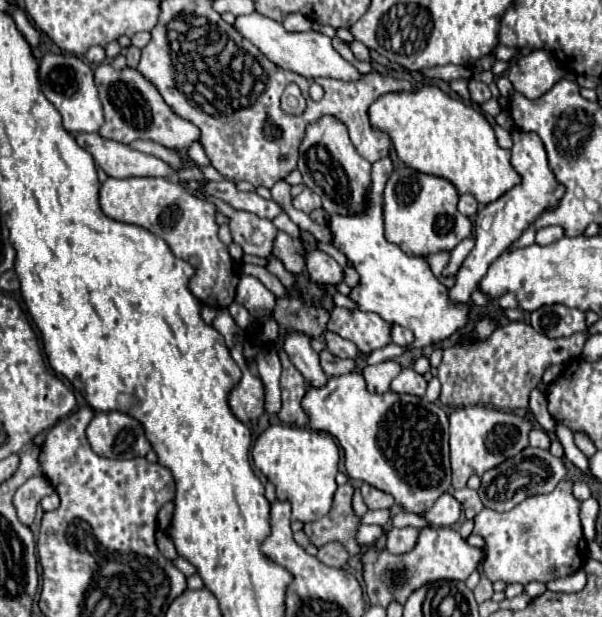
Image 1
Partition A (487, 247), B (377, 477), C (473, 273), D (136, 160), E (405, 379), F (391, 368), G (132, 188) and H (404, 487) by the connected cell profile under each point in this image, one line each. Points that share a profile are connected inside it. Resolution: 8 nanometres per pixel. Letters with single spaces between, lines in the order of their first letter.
A C
B H
D
E
F
G

